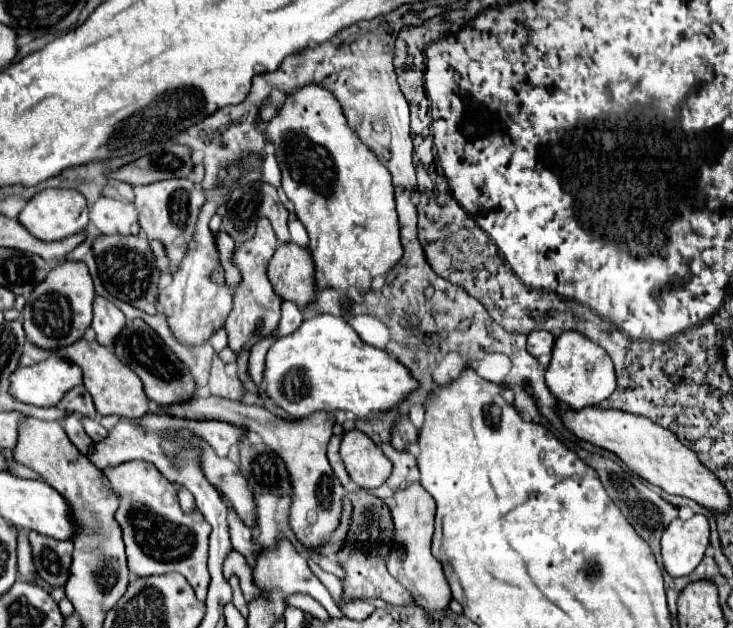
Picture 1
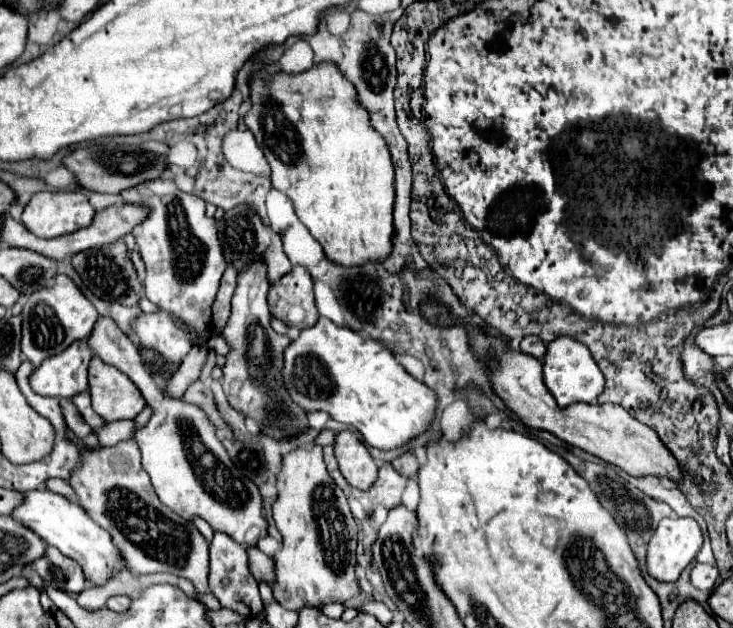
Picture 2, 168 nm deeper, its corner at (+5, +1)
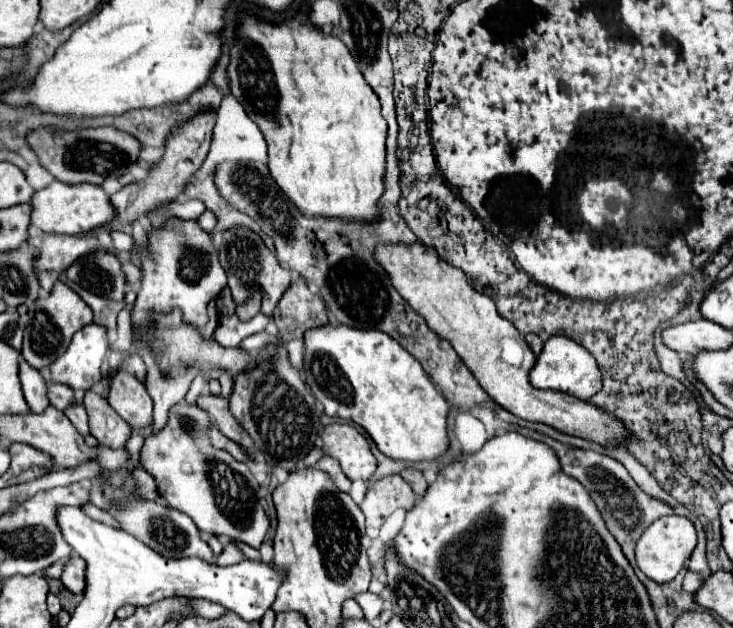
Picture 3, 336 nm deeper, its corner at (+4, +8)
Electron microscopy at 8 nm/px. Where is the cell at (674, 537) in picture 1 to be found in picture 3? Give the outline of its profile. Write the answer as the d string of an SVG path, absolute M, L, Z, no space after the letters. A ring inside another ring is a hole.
M677 514L663 516L663 518L655 520L643 532L641 540L637 542L637 548L635 548L637 566L641 568L641 572L647 578L651 578L655 582L669 582L679 574L683 564L689 560L695 544L697 544L697 532L695 532L695 526L693 526L693 522L689 518L677 516Z

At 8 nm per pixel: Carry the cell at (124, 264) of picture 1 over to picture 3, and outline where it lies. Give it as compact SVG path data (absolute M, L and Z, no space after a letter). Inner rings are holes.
M95 248L85 258L67 268L67 276L85 290L111 300L125 298L125 274L117 256L105 248Z

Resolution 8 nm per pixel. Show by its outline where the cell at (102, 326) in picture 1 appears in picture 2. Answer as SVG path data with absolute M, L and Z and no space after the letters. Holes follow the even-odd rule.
M100 317L92 335L88 337L88 343L96 357L128 375L140 389L148 407L152 407L148 425L138 429L134 439L142 451L142 467L150 475L158 499L186 521L202 517L214 531L230 535L244 547L256 547L260 537L266 537L268 533L268 521L262 511L258 487L246 479L238 467L234 467L232 459L216 437L214 423L206 419L200 407L194 407L184 399L170 397L164 387L152 379L148 367L142 363L138 347L116 327L112 319Z

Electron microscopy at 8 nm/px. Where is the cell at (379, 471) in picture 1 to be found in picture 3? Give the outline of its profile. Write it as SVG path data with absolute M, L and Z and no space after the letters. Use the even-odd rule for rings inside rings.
M351 424L325 426L323 452L339 460L349 480L367 482L377 468L377 460L371 452L369 440Z

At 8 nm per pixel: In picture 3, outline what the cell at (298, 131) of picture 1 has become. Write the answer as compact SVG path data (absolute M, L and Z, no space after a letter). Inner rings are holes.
M307 12L299 14L293 20L287 20L281 26L269 26L267 22L261 22L253 16L243 14L241 16L241 26L237 32L237 44L231 48L231 64L229 64L229 78L231 78L231 92L233 96L243 104L247 116L259 126L267 140L269 148L269 170L277 186L285 192L285 196L299 208L299 212L307 218L341 218L347 222L361 222L361 224L371 224L379 218L379 200L385 192L385 138L387 138L387 122L381 116L381 104L371 86L365 82L363 74L359 72L353 56L349 54L347 46L333 36L325 36L315 30L315 26L309 22Z

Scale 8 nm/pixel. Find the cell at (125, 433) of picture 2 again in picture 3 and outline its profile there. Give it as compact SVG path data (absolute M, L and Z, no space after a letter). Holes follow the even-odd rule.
M77 404L75 408L69 408L65 414L67 414L67 418L73 422L73 426L75 426L83 436L89 434L89 422L87 422L87 412L85 412L83 404Z

